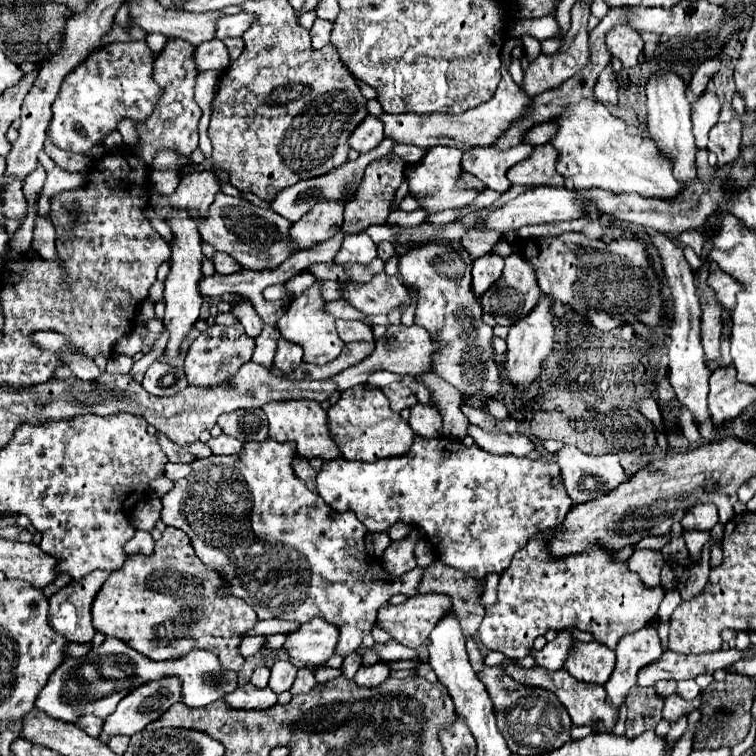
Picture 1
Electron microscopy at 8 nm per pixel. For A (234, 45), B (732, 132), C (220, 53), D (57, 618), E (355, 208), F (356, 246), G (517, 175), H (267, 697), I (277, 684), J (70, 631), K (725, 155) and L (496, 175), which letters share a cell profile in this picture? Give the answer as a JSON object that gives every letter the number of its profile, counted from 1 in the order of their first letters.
{"A":1,"B":2,"C":3,"D":4,"E":5,"F":6,"G":7,"H":8,"I":9,"J":4,"K":2,"L":10}

